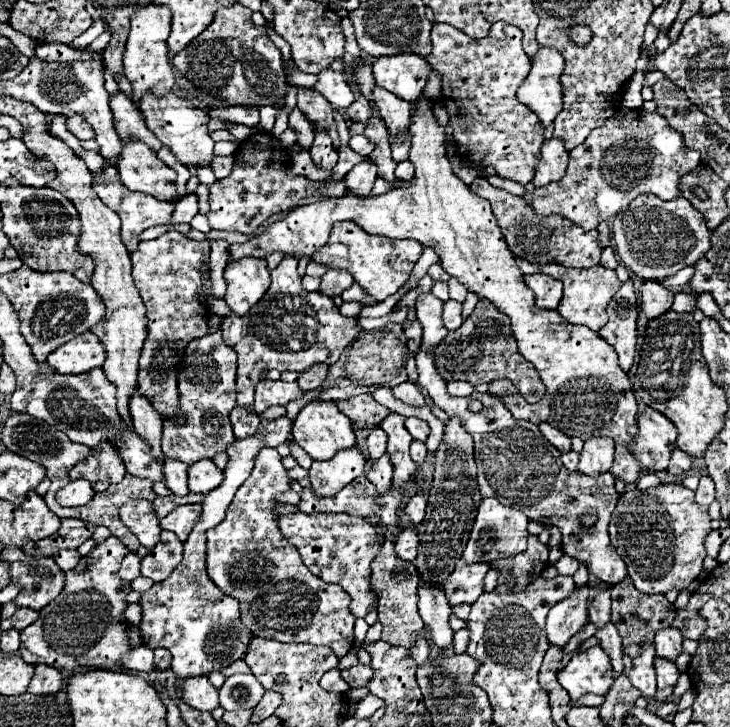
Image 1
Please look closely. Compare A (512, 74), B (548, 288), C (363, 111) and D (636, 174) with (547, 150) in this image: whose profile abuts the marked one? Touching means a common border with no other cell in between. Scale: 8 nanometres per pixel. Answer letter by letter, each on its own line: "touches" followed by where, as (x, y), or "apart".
A: touches (538, 160)
B: apart
C: apart
D: touches (561, 177)

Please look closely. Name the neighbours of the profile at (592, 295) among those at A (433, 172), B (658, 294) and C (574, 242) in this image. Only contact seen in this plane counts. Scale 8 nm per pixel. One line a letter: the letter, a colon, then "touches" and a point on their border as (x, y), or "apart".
A: touches (574, 323)
B: apart
C: touches (569, 266)

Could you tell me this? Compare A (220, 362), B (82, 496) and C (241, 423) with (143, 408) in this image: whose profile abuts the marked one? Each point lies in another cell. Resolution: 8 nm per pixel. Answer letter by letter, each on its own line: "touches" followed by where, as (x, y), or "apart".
A: touches (161, 440)
B: apart
C: apart

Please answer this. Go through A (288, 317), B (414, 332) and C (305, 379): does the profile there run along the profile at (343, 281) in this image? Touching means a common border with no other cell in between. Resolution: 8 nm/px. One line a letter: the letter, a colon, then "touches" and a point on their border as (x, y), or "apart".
A: touches (324, 294)
B: apart
C: apart

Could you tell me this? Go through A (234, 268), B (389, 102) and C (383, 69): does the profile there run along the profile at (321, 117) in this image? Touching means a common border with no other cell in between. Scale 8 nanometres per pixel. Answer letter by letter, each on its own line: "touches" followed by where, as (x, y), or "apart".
A: apart
B: apart
C: apart

